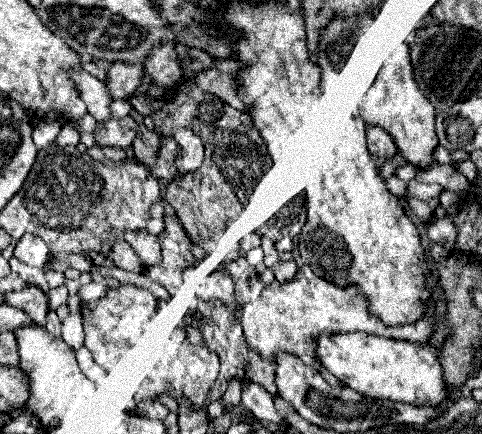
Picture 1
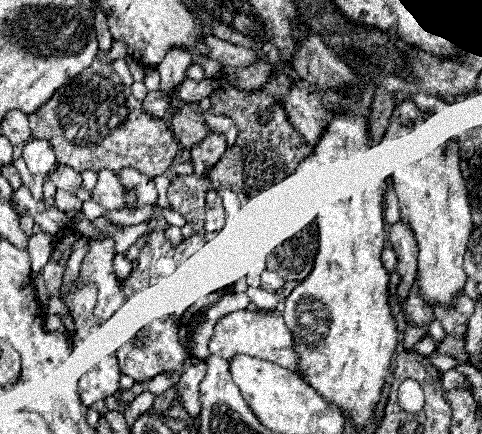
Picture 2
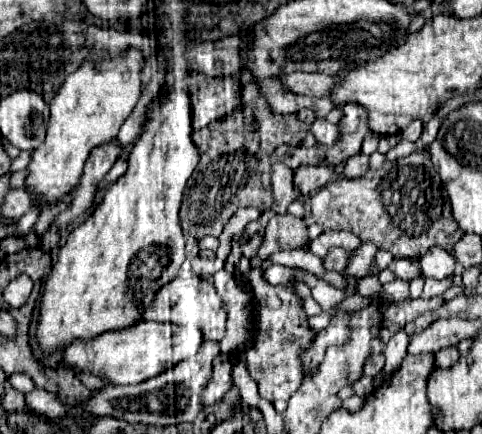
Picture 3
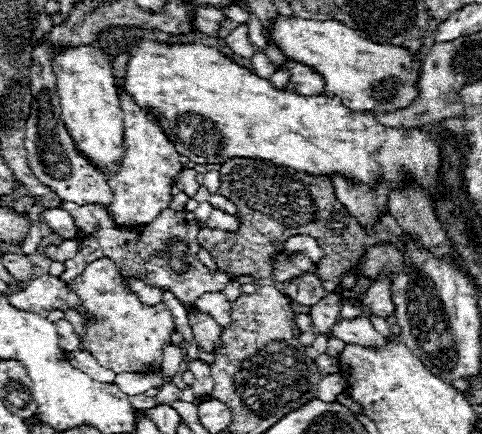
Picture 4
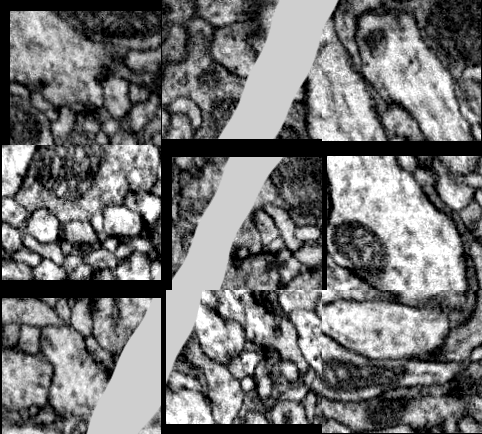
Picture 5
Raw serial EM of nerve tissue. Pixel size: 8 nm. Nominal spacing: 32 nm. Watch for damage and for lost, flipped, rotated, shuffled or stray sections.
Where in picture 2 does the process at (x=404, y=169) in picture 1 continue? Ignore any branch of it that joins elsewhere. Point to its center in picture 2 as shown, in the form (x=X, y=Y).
(x=418, y=313)

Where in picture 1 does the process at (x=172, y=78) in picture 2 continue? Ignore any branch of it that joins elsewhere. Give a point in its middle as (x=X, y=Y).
(x=93, y=92)

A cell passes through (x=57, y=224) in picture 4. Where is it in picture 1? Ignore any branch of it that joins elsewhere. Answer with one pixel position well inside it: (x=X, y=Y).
(x=257, y=401)

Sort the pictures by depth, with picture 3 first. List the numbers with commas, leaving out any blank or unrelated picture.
3, 2, 5, 4, 1

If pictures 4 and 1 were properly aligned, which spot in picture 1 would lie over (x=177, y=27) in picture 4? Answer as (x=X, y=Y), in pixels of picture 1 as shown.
(x=446, y=271)

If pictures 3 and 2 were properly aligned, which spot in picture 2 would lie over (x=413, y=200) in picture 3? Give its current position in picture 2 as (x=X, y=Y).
(x=88, y=109)

